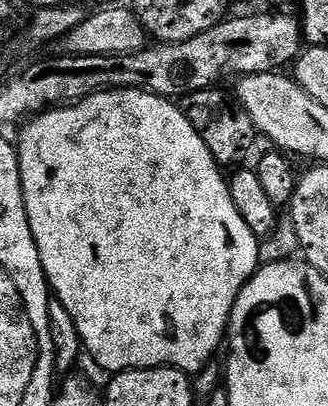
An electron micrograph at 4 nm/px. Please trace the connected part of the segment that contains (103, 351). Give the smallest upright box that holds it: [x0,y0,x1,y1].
[16,89,260,375]

